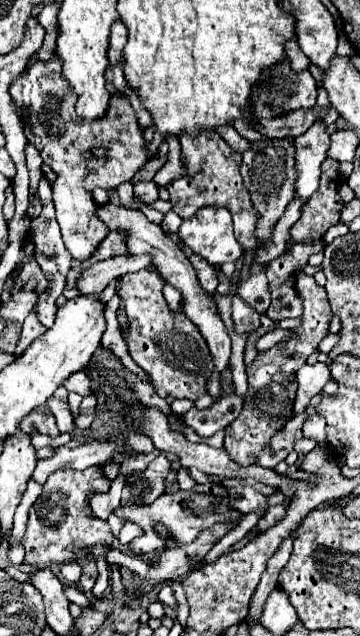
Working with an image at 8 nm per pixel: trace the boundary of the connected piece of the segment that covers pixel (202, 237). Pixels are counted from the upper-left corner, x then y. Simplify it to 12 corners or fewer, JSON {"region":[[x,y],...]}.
{"region":[[201,207],[177,235],[211,265],[243,255],[225,207]]}

